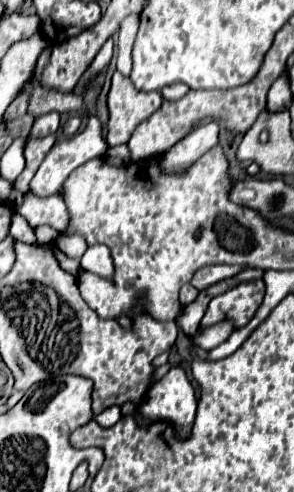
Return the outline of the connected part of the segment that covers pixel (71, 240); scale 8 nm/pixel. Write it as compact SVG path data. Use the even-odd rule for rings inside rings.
M78 234L59 236L55 241L55 246L66 256L78 259L88 247L84 238Z

